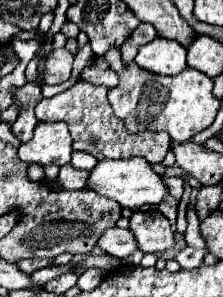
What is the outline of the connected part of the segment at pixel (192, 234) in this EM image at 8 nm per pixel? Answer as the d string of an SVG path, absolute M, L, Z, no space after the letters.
M190 202L187 206L187 230L185 240L189 246L206 249L206 242L200 235L199 226L200 222L196 214L195 204Z

